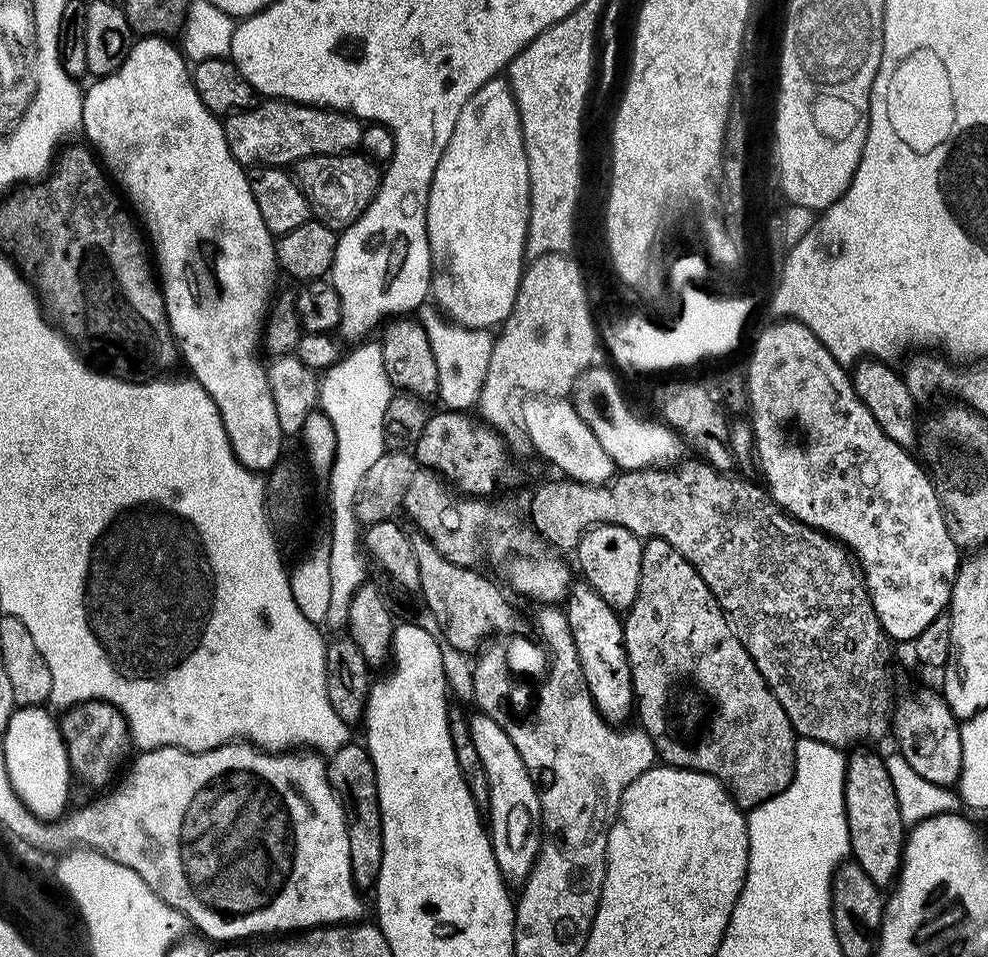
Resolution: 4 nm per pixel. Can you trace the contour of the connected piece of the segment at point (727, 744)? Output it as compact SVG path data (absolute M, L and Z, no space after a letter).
M646 540L643 546L638 598L623 617L639 727L652 739L659 759L667 767L704 772L728 789L741 810L757 808L790 786L796 773L796 731L694 566L670 542Z

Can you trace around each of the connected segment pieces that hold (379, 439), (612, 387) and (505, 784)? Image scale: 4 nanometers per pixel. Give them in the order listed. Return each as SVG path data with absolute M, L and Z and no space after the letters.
M360 342L353 348L356 349L349 356L348 353L341 355L340 359L331 364L319 377L318 404L326 418L330 418L336 435L336 457L332 463L332 471L326 476L328 492L332 495L332 532L328 534L332 550L330 605L325 623L340 629L348 621L350 602L353 601L354 594L368 578L368 560L362 545L362 526L356 516L355 503L364 487L366 470L370 470L370 466L374 466L374 462L378 462L378 458L386 451L384 420L388 403L394 395L379 342Z
M593 366L583 372L570 393L570 399L586 426L594 430L594 436L598 438L598 442L602 442L602 448L606 450L606 454L610 454L617 469L636 472L639 468L663 465L663 460L668 463L665 465L672 466L684 452L685 445L673 429L659 419L647 420L646 417L639 416L628 405L619 378L608 368Z
M483 714L473 715L470 723L474 746L478 750L478 758L482 758L490 786L486 816L490 821L492 849L505 881L523 882L531 874L536 856L540 853L540 793L536 790L535 780L526 770L526 762L522 762L522 754L518 754L518 746L510 742L510 734L506 734L494 718Z

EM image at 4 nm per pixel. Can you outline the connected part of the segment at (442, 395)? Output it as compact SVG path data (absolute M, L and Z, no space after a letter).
M425 302L416 311L417 319L428 332L431 349L438 362L441 387L438 398L447 411L469 411L479 401L481 387L490 366L495 339L487 329L462 327L445 318L433 303Z

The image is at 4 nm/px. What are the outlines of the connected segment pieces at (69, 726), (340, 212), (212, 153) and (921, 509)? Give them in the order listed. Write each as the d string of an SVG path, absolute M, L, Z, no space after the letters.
M87 700L84 704L73 704L65 712L68 713L64 717L60 716L58 723L68 748L72 772L79 779L81 776L88 784L111 785L125 763L124 755L127 754L128 748L130 749L130 733L126 718L120 713L119 708L106 703L105 700Z
M345 154L302 158L294 165L294 175L296 185L306 194L311 211L330 227L343 230L368 209L380 185L382 172L377 161L363 154Z
M146 36L133 43L126 62L114 74L102 76L91 81L92 85L84 92L84 105L82 106L82 132L88 135L87 143L94 149L97 157L102 161L103 167L109 173L116 172L115 179L120 179L119 187L126 197L127 203L134 209L135 215L142 221L143 231L150 241L151 251L154 253L155 263L158 265L158 276L162 281L164 305L170 322L172 336L176 340L179 355L188 363L191 379L202 385L210 394L210 398L218 406L222 426L230 438L230 446L242 466L246 466L257 474L267 474L282 458L280 452L286 443L282 426L278 426L278 413L274 410L274 394L270 392L268 370L265 361L256 357L256 347L262 344L262 329L266 324L266 317L270 311L272 296L272 283L278 277L276 263L276 246L274 237L269 232L266 222L262 222L262 214L258 214L258 202L254 202L254 194L250 194L250 182L247 171L234 159L228 149L223 123L198 98L198 90L192 85L190 64L182 55L181 49L172 45L173 41L158 36Z
M780 318L775 322L777 324L761 330L760 337L752 348L748 368L746 367L746 391L748 408L750 413L752 412L750 421L755 440L755 463L758 465L758 472L764 475L763 487L772 501L779 508L783 508L788 515L804 524L809 524L812 528L817 528L820 532L828 533L851 551L864 577L864 584L878 614L878 622L884 627L885 634L893 641L911 642L918 634L922 634L922 630L926 630L926 626L930 626L930 622L934 622L934 618L941 616L947 609L948 599L952 597L952 587L956 581L956 571L960 569L962 563L961 549L956 547L954 538L950 538L950 530L946 530L942 506L936 488L932 485L932 477L909 449L898 446L898 442L891 440L882 430L882 426L878 426L874 414L870 414L870 410L866 410L866 406L858 398L852 385L851 375L833 358L830 350L826 350L826 346L818 342L818 338L807 326L791 318Z

